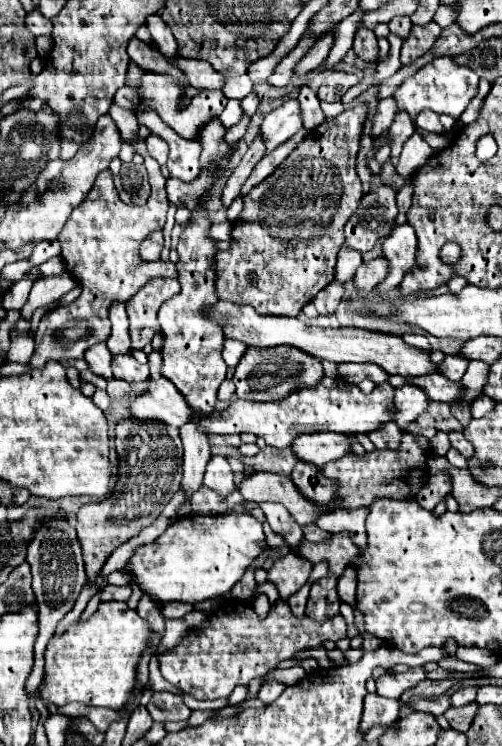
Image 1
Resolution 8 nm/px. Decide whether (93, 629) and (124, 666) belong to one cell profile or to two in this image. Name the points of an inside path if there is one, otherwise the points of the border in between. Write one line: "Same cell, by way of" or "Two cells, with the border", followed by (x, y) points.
Same cell, by way of (119, 652)

